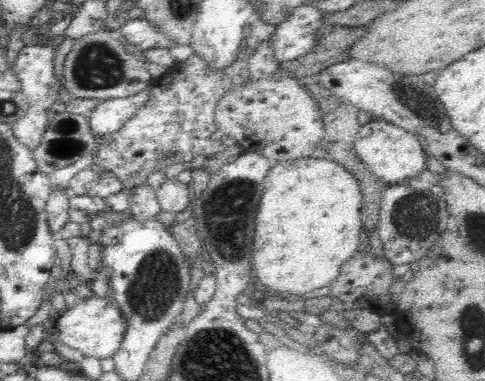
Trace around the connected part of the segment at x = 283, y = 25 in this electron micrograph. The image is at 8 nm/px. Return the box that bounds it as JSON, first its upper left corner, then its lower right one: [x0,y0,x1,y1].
[269,5,324,63]

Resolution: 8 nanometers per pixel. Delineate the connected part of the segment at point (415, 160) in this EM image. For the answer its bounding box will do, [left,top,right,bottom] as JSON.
[352,118,428,185]

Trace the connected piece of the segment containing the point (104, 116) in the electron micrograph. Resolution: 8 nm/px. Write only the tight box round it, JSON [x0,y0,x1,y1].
[87,86,149,137]

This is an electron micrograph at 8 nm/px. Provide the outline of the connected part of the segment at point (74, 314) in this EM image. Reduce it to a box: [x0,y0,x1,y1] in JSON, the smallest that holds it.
[53,296,126,360]

